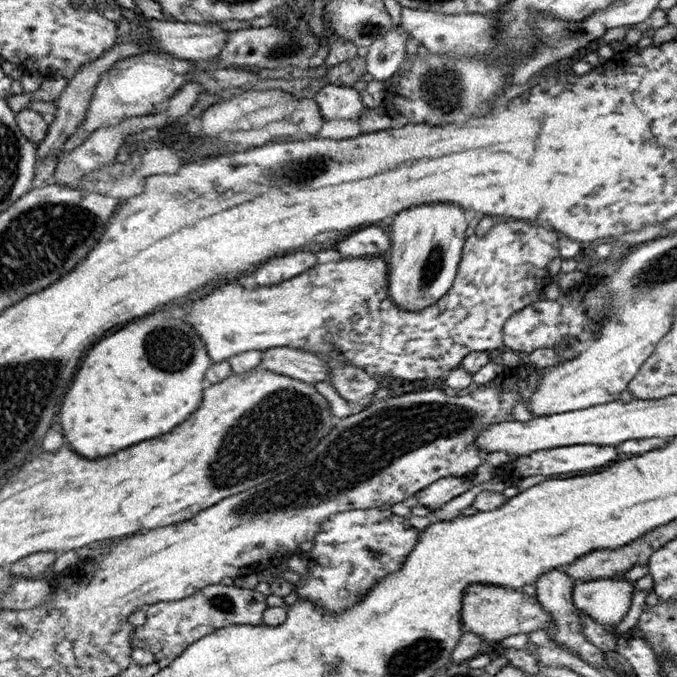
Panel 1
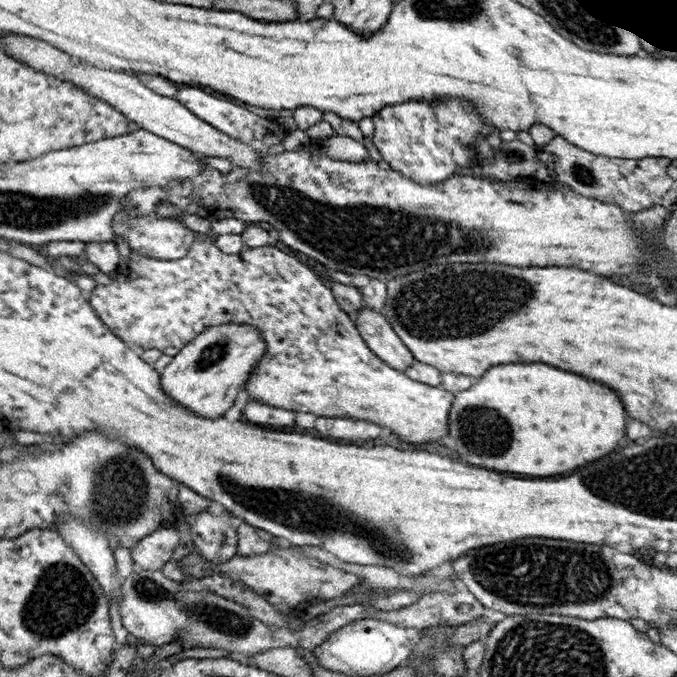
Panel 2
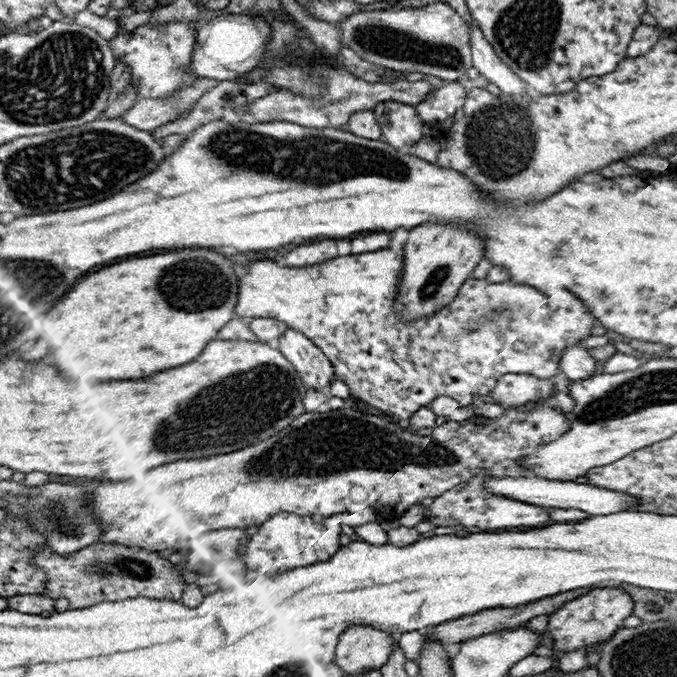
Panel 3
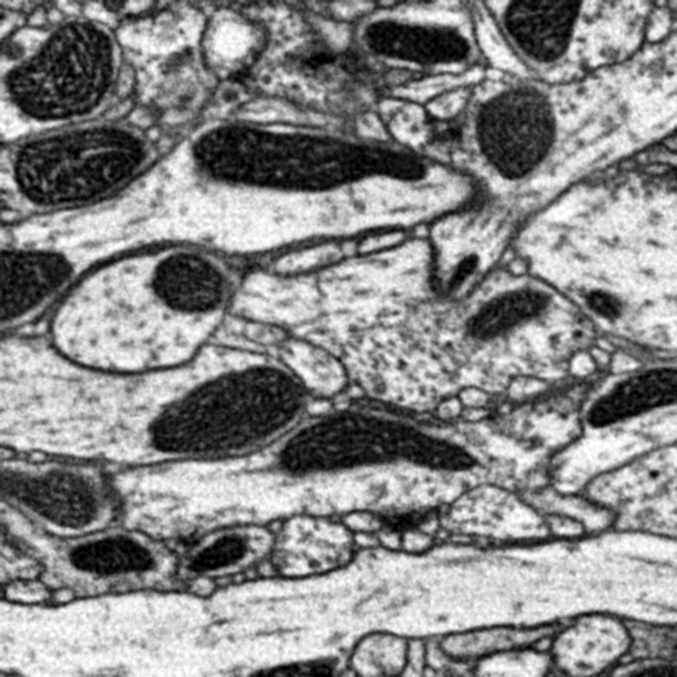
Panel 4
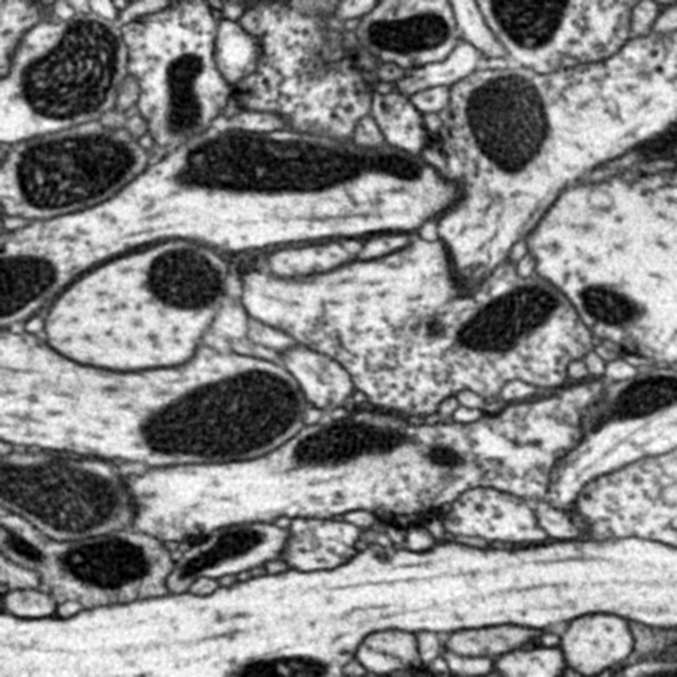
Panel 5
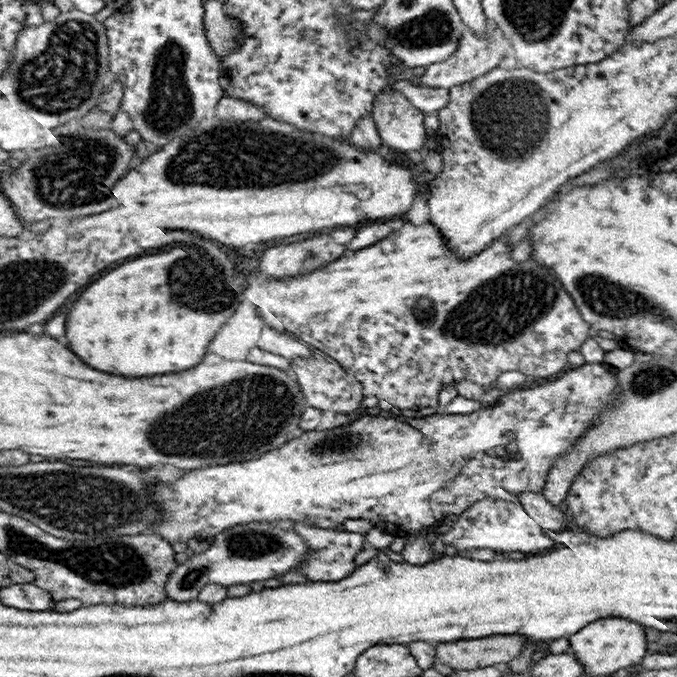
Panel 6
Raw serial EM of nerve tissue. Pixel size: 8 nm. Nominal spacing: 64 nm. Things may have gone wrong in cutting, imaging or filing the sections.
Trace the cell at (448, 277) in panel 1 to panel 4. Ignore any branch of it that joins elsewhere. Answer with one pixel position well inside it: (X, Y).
(527, 143)

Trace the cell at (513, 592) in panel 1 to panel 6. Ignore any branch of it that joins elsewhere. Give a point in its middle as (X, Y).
(386, 663)

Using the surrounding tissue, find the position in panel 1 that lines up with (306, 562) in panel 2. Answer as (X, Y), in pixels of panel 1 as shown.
(247, 136)

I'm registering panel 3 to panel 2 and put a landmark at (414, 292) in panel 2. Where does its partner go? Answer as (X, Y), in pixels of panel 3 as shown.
(282, 410)

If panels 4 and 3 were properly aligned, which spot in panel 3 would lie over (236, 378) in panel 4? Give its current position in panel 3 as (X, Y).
(240, 374)

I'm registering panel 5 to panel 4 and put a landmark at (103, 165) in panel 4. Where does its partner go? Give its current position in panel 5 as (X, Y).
(102, 167)

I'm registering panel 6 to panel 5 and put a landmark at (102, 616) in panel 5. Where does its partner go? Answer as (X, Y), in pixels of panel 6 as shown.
(105, 613)

